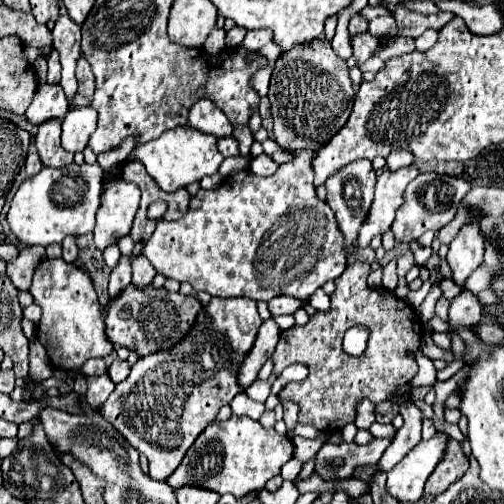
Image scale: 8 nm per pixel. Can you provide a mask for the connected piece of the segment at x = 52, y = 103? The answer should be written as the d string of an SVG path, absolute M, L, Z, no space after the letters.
M39 85L25 119L33 125L41 125L49 119L63 119L67 113L67 97L61 85Z

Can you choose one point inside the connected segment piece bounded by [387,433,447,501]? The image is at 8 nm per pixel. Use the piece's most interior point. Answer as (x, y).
(405, 482)

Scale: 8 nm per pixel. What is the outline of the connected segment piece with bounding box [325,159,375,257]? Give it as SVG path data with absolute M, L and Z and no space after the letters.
M357 159L353 163L349 163L345 169L341 169L339 173L335 173L333 177L329 177L329 181L325 183L325 187L327 187L327 205L335 211L337 225L339 225L339 229L343 233L343 249L345 249L347 257L351 257L357 251L357 233L359 233L359 227L367 219L369 207L373 203L375 169L371 167L371 161Z

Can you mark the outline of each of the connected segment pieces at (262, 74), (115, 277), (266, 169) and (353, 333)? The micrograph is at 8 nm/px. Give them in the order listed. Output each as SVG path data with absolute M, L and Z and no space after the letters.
M269 61L267 65L259 67L259 69L253 73L251 81L249 81L249 85L259 93L259 97L265 97L265 95L267 95L267 87L269 87L269 77L271 77L273 65L275 65L275 63Z
M121 255L119 263L111 269L111 279L109 279L109 297L113 299L115 293L121 293L125 285L131 283L131 257Z
M259 155L259 157L255 157L253 161L251 161L251 167L249 167L255 175L261 175L261 177L269 177L269 175L273 175L275 171L277 171L277 163L269 157L269 155Z
M355 325L351 329L347 329L345 339L343 339L343 349L349 355L361 355L367 349L367 339L369 339L369 331L363 325Z

